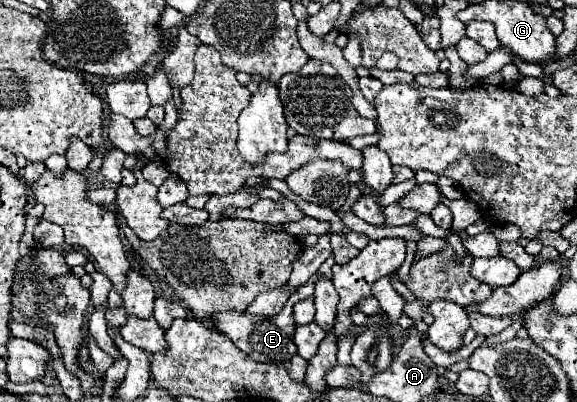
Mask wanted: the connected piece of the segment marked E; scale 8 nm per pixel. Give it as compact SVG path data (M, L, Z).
M329 257L321 267L319 271L303 285L303 289L297 289L289 299L287 303L283 305L283 309L273 315L273 317L261 317L261 315L249 315L245 311L225 311L225 313L213 313L211 321L215 323L215 327L225 333L243 353L247 353L249 357L253 357L255 361L261 361L261 363L287 363L289 357L293 357L297 353L297 347L293 343L293 333L295 333L295 319L293 319L293 305L303 301L305 297L311 297L315 293L315 283L325 277L325 279L331 279L331 267L333 267L333 257Z

